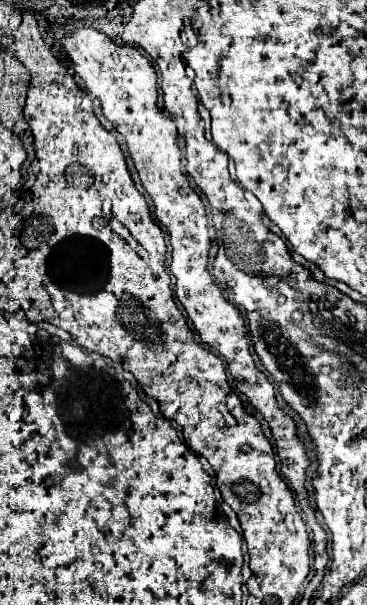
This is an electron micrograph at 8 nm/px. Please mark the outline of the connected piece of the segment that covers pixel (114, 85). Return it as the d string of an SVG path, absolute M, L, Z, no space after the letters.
M93 27L75 29L73 33L69 33L61 39L61 45L63 45L65 55L73 63L75 73L81 75L81 79L85 81L87 91L93 93L101 101L103 115L125 137L129 155L135 163L135 169L139 171L141 183L143 183L145 191L149 193L149 197L153 199L155 217L169 233L169 243L173 247L171 273L177 279L177 283L175 283L177 299L185 307L185 311L187 311L189 319L193 321L193 327L199 333L201 341L207 343L209 347L213 347L227 361L227 369L233 377L233 385L243 395L247 395L251 405L263 415L263 419L271 427L271 433L273 433L275 443L277 443L277 455L279 455L279 461L281 461L281 473L289 481L291 489L297 493L301 509L305 511L305 519L304 515L301 515L301 518L307 526L311 540L309 548L310 571L305 581L306 584L307 581L311 581L308 585L318 585L323 579L329 557L327 554L327 535L325 535L323 527L317 523L315 513L309 507L309 497L307 497L307 491L305 491L305 469L309 467L311 461L307 459L307 451L305 451L303 443L297 439L295 421L279 409L279 405L275 401L273 385L255 367L255 361L253 361L251 351L249 351L247 329L245 329L245 321L243 321L241 311L223 297L221 289L213 283L213 277L207 271L207 255L209 255L207 215L205 215L205 207L203 207L201 197L191 189L187 177L181 173L181 153L177 149L178 134L178 146L182 152L182 158L185 159L185 140L183 137L185 121L183 121L183 127L175 127L174 119L181 119L181 117L171 115L164 109L164 103L162 107L158 106L157 95L159 97L160 94L159 91L157 93L157 79L159 73L153 65L152 59L149 58L149 55L147 57L143 49L129 45L124 41L123 43L115 43L103 31L97 31Z

